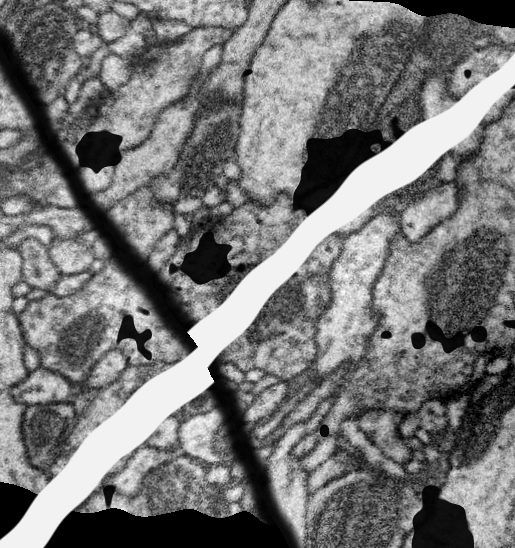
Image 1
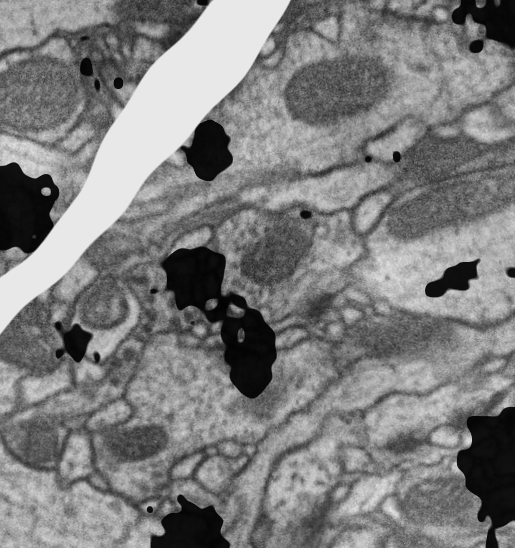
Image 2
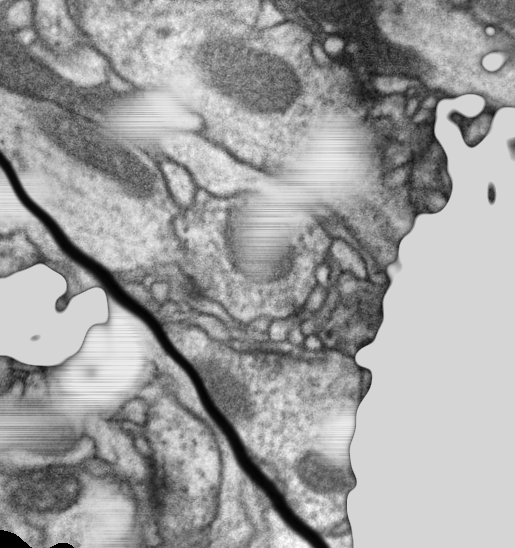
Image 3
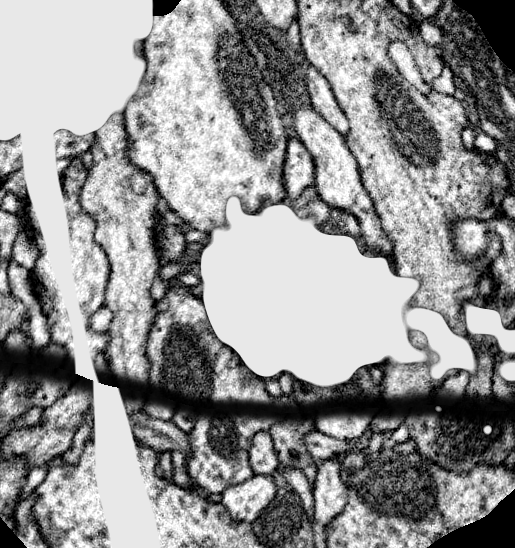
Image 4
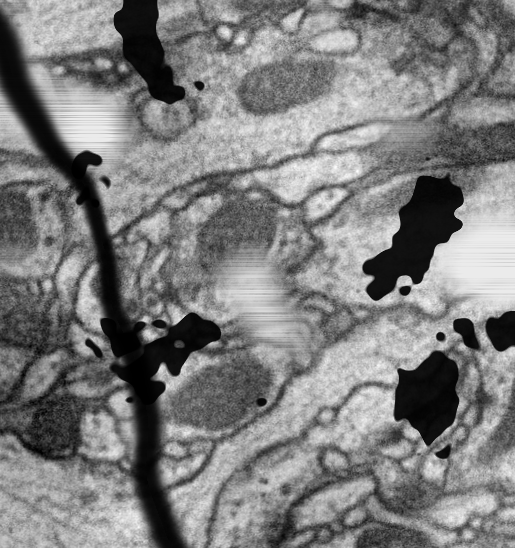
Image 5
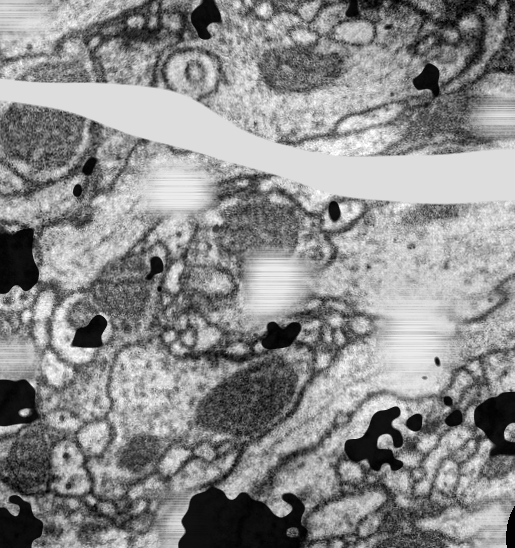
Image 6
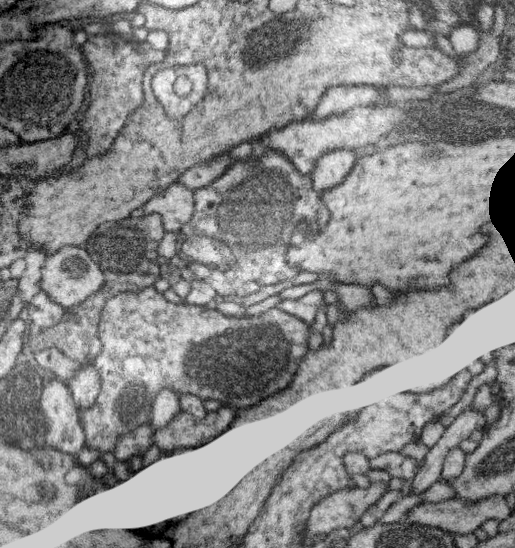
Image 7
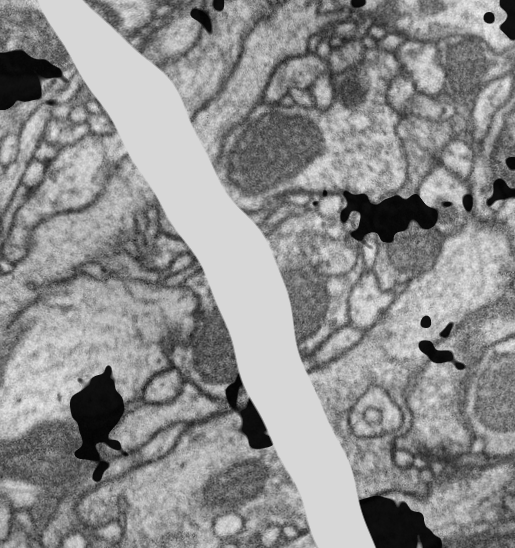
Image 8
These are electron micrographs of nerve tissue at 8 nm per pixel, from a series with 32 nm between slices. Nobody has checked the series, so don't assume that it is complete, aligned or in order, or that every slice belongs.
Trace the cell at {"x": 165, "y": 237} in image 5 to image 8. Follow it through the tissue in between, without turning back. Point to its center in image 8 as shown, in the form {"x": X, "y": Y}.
{"x": 366, "y": 304}

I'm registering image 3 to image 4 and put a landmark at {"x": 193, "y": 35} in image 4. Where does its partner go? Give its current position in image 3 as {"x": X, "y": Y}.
{"x": 29, "y": 139}

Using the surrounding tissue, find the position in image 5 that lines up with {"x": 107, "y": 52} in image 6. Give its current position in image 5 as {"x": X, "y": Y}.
{"x": 72, "y": 84}

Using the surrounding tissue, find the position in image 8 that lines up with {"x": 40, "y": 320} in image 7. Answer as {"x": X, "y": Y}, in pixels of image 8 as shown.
{"x": 458, "y": 145}

